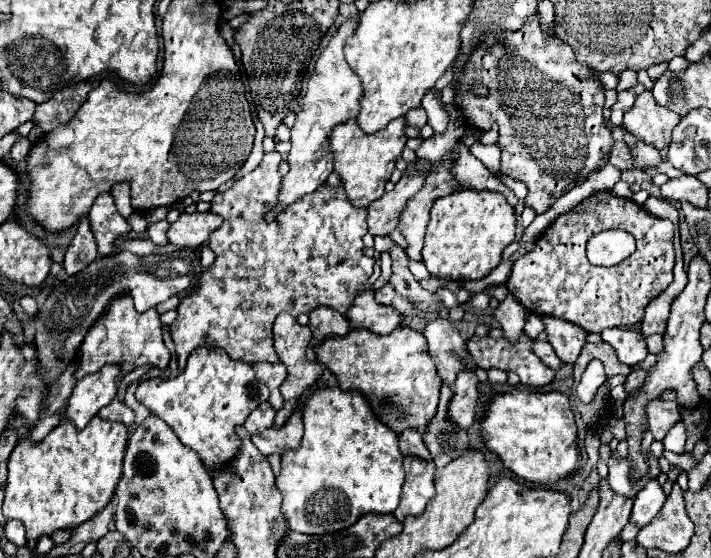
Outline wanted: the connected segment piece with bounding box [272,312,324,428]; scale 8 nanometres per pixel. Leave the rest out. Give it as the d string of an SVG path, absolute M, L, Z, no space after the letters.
M282 312L282 316L278 316L278 320L274 322L274 328L272 328L272 330L274 330L274 348L276 348L276 354L278 354L280 362L282 362L282 364L286 366L286 370L288 370L286 380L284 380L282 386L280 386L280 392L282 392L282 396L284 396L284 408L276 412L276 420L274 420L274 428L282 428L284 422L290 418L290 414L296 410L298 400L302 398L302 394L304 394L308 388L314 386L314 382L322 376L322 370L324 370L324 368L322 368L318 362L308 362L306 356L304 356L306 346L308 346L310 338L312 338L312 332L310 332L308 326L300 326L294 316Z

